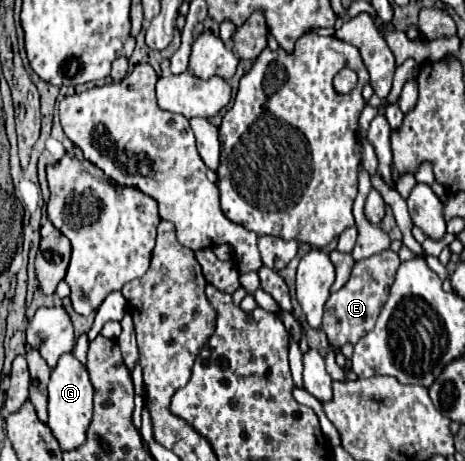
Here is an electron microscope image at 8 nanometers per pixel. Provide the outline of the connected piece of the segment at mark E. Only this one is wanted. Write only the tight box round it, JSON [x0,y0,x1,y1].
[322,249,400,351]

